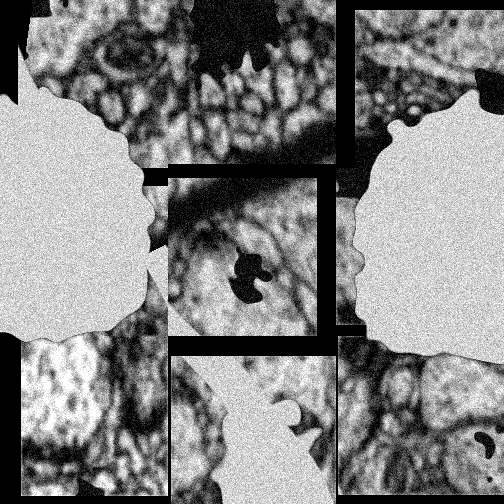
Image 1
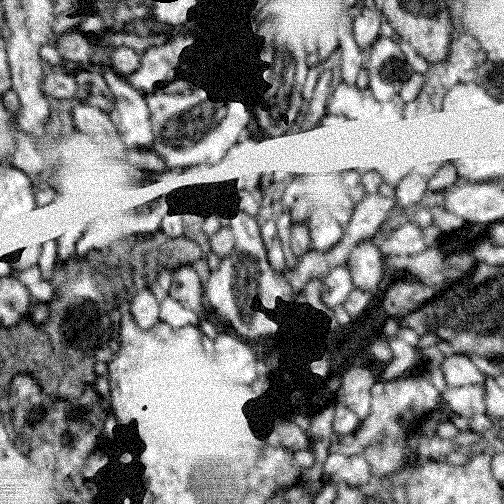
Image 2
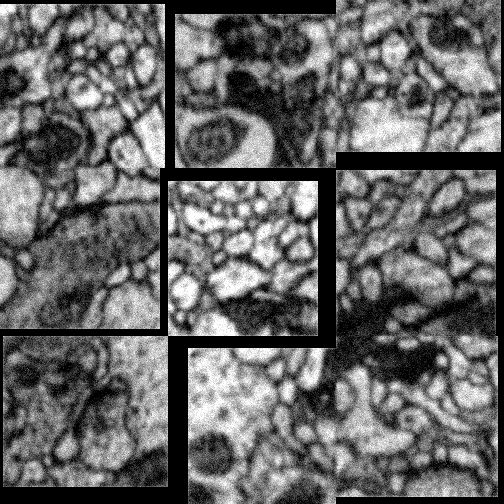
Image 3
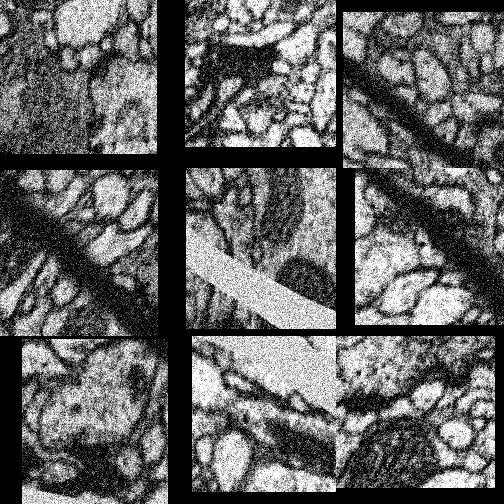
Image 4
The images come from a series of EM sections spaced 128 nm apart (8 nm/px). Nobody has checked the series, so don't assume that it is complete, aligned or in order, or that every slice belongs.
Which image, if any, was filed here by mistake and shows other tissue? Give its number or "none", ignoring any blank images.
none

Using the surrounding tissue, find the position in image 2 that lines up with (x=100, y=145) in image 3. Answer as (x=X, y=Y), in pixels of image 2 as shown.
(x=76, y=129)

